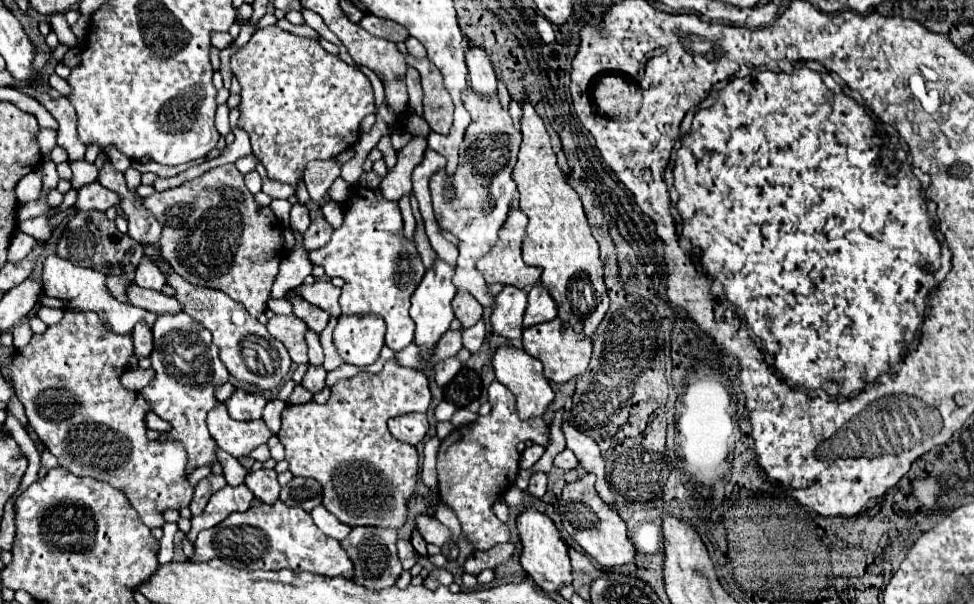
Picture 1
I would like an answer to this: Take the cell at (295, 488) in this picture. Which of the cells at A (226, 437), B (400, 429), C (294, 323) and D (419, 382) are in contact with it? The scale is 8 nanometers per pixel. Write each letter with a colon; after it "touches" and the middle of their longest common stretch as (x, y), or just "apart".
A: apart
B: apart
C: apart
D: touches (318, 481)

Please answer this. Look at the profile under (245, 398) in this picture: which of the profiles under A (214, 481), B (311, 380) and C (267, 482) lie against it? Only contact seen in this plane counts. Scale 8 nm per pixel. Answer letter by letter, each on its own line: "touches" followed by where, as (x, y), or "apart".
A: apart
B: apart
C: apart

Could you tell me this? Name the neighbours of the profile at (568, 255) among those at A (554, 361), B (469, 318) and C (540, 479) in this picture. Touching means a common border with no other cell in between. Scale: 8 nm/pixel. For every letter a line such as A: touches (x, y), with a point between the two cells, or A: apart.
A: touches (579, 333)
B: apart
C: apart

